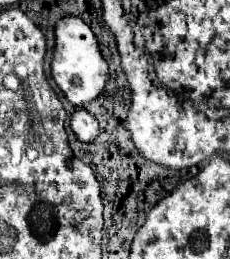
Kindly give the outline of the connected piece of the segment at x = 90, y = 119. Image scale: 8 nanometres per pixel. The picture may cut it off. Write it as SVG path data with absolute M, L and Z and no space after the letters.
M84 108L76 110L72 114L70 128L78 136L78 140L82 140L82 142L92 142L98 136L98 122L96 122L96 118L90 112L86 112Z

